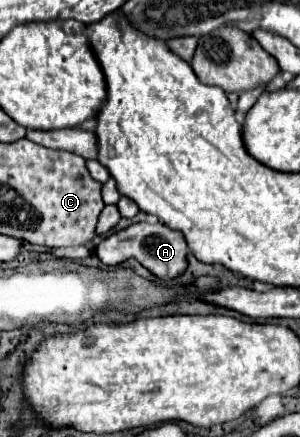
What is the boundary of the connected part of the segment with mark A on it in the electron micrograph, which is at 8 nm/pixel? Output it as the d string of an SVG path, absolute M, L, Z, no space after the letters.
M146 221L132 223L130 227L104 237L96 245L96 255L104 265L120 265L128 259L136 259L146 269L154 271L154 275L162 281L174 279L186 269L186 241L180 231L172 231L164 223L154 223L154 225Z

